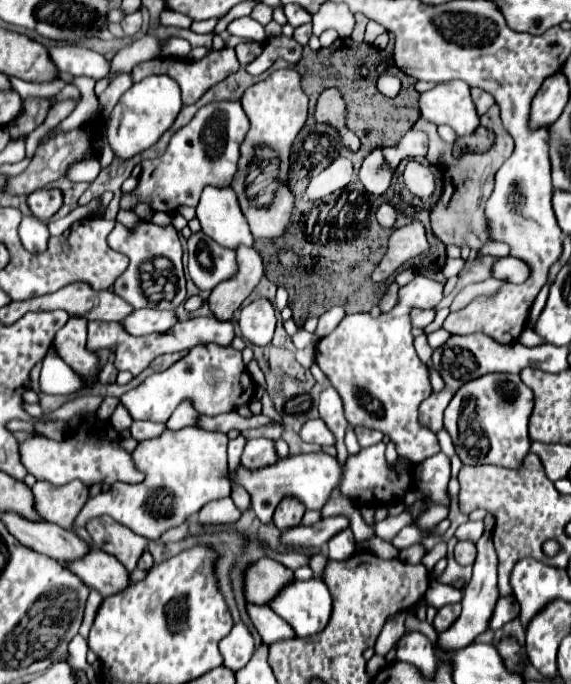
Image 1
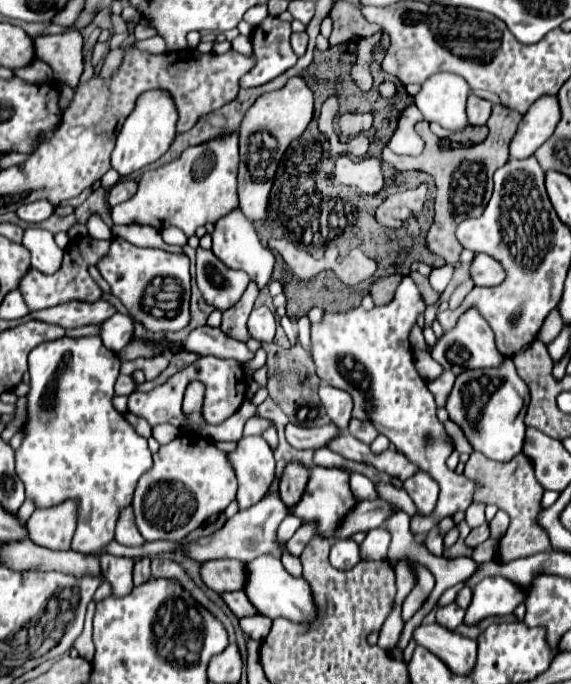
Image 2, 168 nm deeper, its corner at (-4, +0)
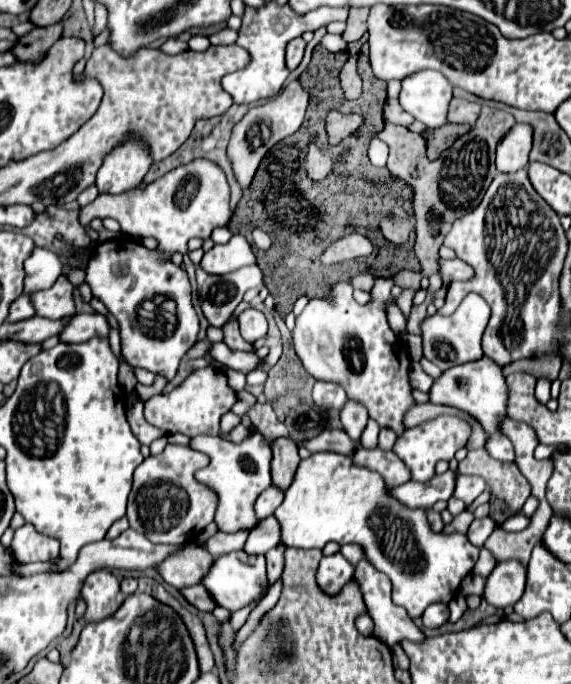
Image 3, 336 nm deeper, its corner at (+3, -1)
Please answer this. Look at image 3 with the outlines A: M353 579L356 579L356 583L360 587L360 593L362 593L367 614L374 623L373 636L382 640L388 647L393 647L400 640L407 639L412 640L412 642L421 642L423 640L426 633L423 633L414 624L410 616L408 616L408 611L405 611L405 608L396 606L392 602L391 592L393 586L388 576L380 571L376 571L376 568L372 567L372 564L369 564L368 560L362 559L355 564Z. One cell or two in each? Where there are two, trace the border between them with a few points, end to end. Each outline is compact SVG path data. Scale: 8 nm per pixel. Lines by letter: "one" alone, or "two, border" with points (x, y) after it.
A: one

